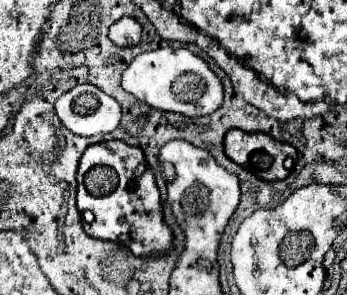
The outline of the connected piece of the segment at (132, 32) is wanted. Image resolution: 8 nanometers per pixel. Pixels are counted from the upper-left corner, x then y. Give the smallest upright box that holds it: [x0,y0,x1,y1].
[110,18,142,46]

